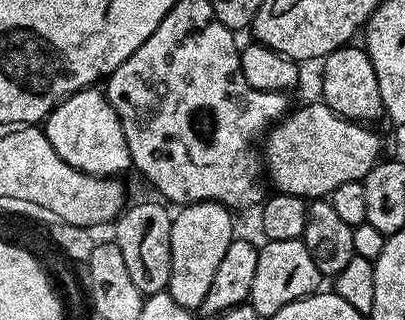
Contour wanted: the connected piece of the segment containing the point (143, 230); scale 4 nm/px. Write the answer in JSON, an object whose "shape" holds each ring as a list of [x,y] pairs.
{"shape":[[[161,201],[158,202],[127,205],[112,226],[112,241],[124,255],[124,264],[128,268],[128,276],[132,276],[132,284],[136,284],[143,296],[165,291],[172,272],[172,214],[165,210],[167,207]]]}

